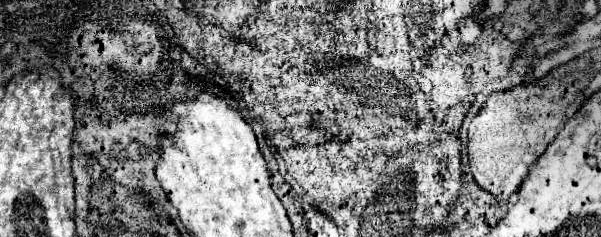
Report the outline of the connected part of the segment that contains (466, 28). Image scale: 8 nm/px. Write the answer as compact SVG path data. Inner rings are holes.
M468 17L468 19L464 19L462 23L460 23L460 35L462 35L462 43L466 43L466 45L470 45L470 43L474 43L476 41L476 37L480 35L480 19L476 19L476 17Z

